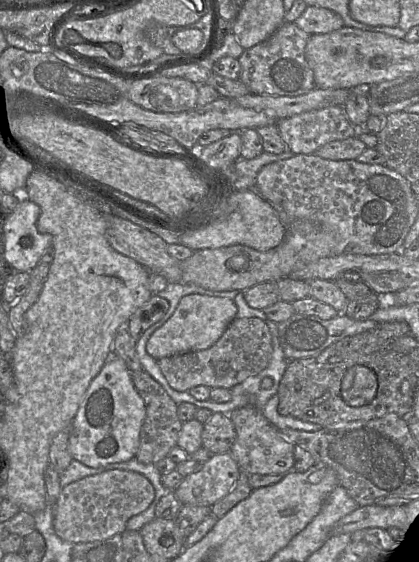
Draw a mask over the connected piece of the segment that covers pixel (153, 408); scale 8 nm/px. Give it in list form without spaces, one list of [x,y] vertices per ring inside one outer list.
[[[132,371],[132,382],[143,398],[146,415],[140,431],[140,443],[136,453],[136,459],[143,464],[155,464],[165,458],[170,450],[177,446],[177,440],[183,422],[177,414],[176,404],[166,393],[164,388],[146,371]]]

